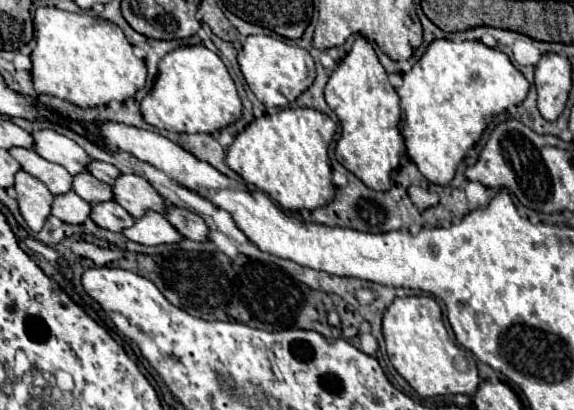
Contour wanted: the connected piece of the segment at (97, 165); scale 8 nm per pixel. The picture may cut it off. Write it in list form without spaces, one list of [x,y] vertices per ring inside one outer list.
[[[93,161],[91,165],[89,165],[89,171],[91,171],[91,175],[93,177],[97,177],[99,181],[103,181],[103,183],[115,183],[115,179],[119,177],[119,175],[123,175],[115,165],[109,165],[109,163],[103,163],[103,161]]]

